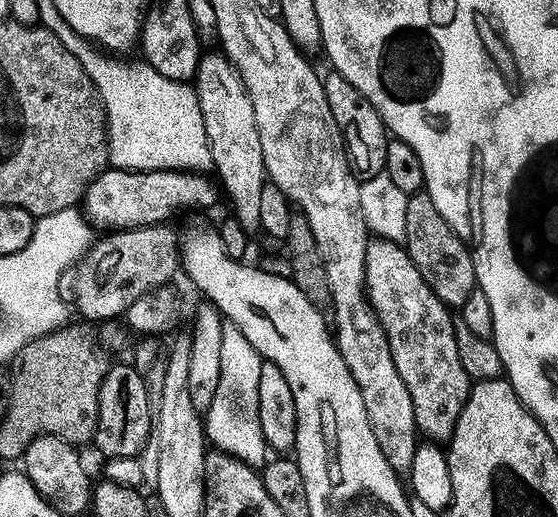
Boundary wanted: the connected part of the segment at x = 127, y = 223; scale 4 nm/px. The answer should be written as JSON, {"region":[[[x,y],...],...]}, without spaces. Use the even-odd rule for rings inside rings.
{"region":[[[110,166],[86,187],[80,208],[95,229],[105,224],[110,230],[166,224],[173,212],[182,212],[185,208],[210,208],[217,202],[220,192],[215,181],[210,179],[201,172],[134,171]]]}

